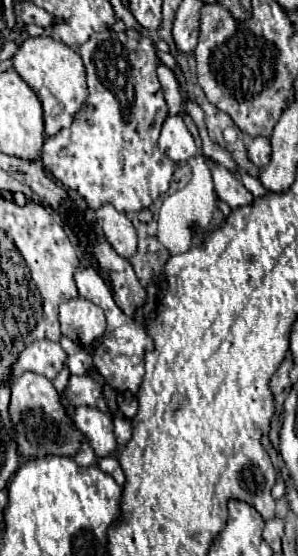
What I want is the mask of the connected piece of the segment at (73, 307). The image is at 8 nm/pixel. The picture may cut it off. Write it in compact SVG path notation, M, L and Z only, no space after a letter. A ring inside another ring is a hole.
M77 297L59 305L61 333L77 345L95 345L105 333L105 313L91 301Z

